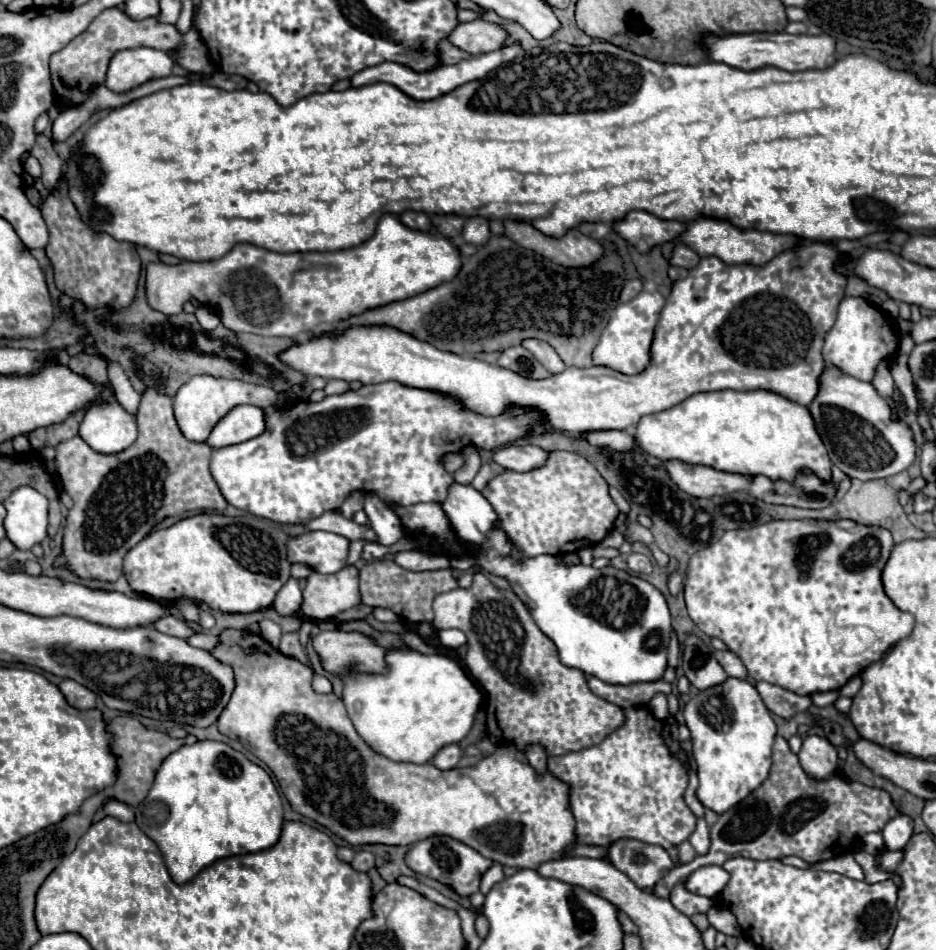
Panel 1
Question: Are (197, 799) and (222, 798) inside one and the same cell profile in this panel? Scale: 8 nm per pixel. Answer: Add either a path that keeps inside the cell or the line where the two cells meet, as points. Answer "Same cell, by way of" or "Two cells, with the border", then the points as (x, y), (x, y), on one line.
Same cell, by way of (210, 798)

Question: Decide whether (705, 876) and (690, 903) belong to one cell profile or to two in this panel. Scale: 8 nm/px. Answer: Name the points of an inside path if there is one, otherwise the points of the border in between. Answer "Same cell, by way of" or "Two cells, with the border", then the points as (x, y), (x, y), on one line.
Two cells, with the border (685, 882), (686, 887), (691, 892), (713, 899)

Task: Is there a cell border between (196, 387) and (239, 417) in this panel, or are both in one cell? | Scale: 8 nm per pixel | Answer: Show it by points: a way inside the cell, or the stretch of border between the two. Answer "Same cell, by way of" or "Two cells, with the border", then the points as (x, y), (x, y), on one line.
Two cells, with the border (206, 443), (219, 420), (222, 420), (233, 408), (239, 407), (241, 404), (252, 404), (266, 411)

